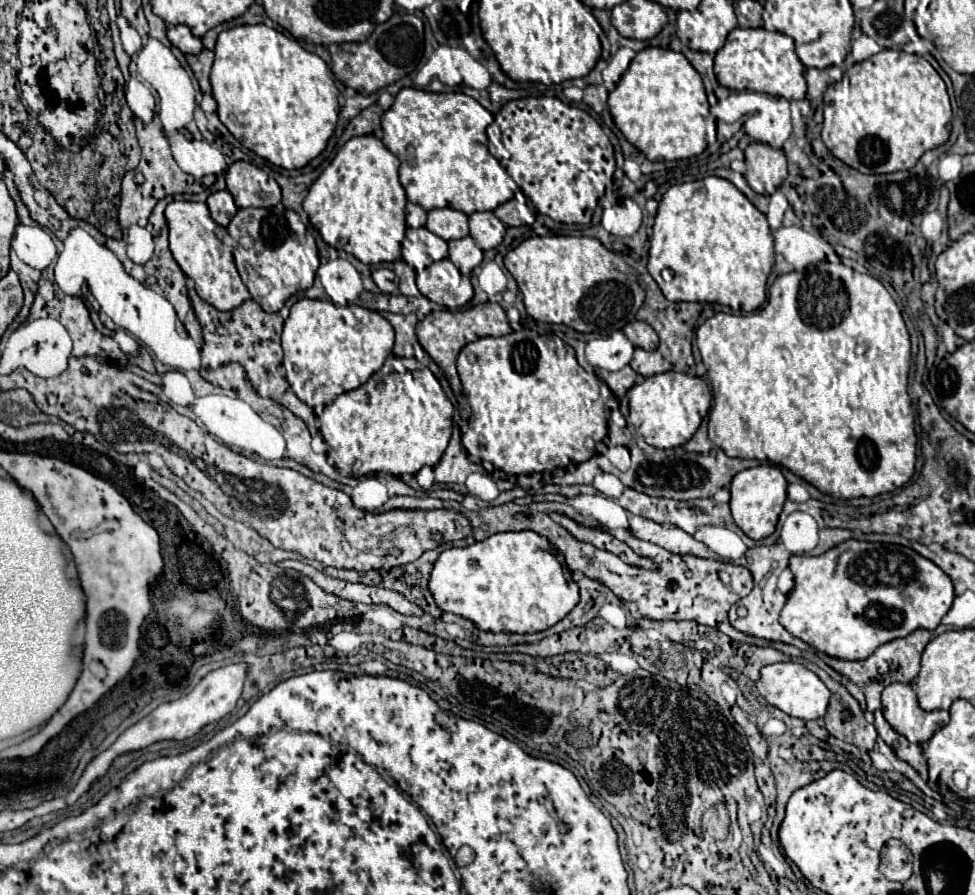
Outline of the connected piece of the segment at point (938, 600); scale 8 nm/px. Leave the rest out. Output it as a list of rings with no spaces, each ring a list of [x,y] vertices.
[[[847,539],[819,557],[791,555],[789,569],[793,573],[795,585],[787,595],[785,607],[781,609],[779,623],[807,645],[827,653],[829,657],[847,661],[867,659],[879,645],[907,637],[915,629],[933,631],[955,599],[951,579],[947,579],[947,575],[943,575],[943,571],[939,571],[935,563],[923,559],[909,547],[889,543],[867,543]]]

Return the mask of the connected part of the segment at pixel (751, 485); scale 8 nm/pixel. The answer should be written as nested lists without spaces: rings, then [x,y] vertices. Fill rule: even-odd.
[[[757,465],[751,469],[739,471],[729,485],[731,491],[731,515],[733,521],[739,525],[739,529],[749,539],[765,539],[775,531],[779,513],[783,509],[783,503],[787,499],[787,481],[779,467],[775,465]]]

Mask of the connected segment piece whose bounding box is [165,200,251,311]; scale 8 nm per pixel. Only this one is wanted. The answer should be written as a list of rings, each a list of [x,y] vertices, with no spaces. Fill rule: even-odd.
[[[174,200],[165,209],[165,219],[169,227],[169,249],[181,271],[195,283],[197,295],[219,311],[231,311],[247,301],[251,295],[243,285],[235,261],[233,261],[233,239],[225,227],[219,227],[205,203],[189,203]]]

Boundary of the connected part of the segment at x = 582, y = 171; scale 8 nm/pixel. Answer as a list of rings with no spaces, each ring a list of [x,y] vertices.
[[[525,97],[505,103],[486,134],[488,151],[539,213],[561,223],[591,221],[599,199],[593,177],[611,177],[615,157],[601,125],[587,111],[565,105],[557,97]]]

